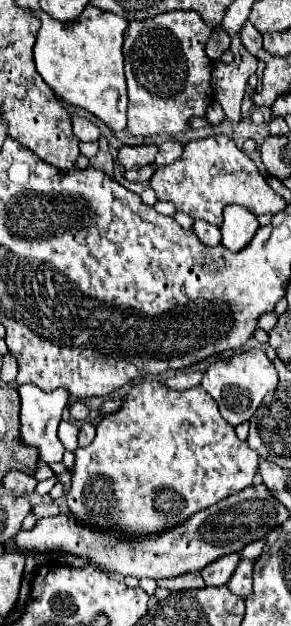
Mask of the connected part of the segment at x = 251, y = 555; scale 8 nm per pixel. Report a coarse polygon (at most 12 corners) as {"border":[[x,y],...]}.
{"border":[[263,539],[249,543],[241,551],[243,559],[255,561],[261,555]]}

